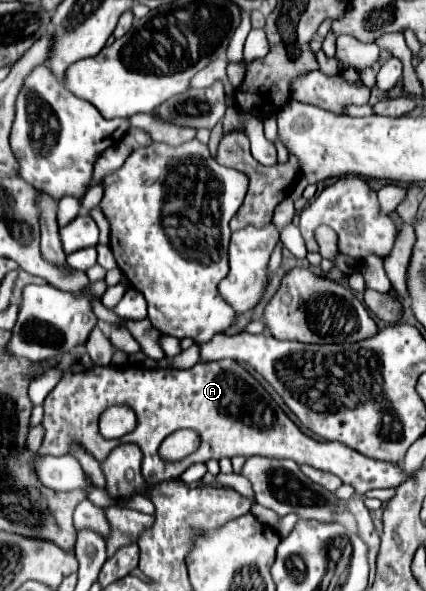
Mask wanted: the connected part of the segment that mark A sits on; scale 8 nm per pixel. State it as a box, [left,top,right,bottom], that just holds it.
[39,358,409,494]

